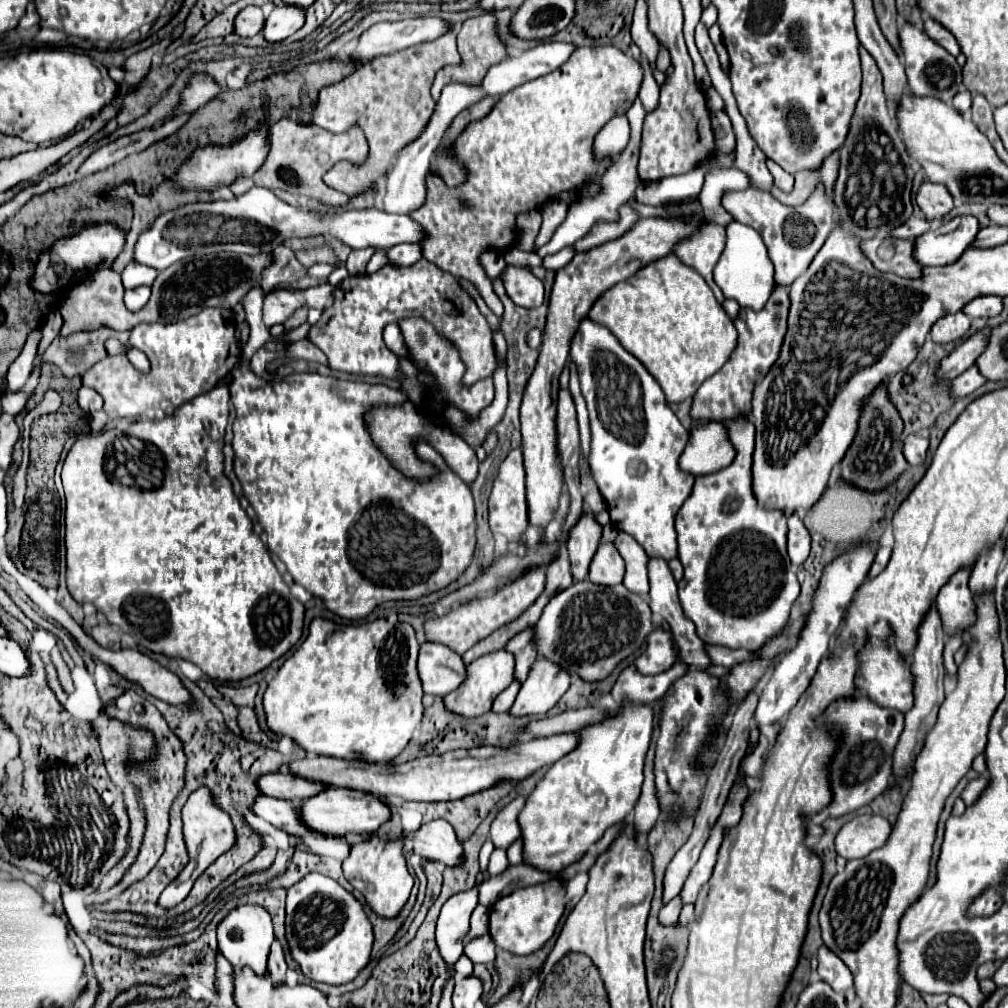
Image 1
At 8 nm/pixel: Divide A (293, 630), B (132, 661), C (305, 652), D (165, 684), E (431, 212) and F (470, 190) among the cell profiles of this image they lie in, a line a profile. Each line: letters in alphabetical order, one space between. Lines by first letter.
A
B D
C
E F

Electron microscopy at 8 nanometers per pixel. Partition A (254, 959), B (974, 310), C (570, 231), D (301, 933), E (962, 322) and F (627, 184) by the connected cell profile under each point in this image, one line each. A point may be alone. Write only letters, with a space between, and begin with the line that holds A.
A
B
C F
D
E

